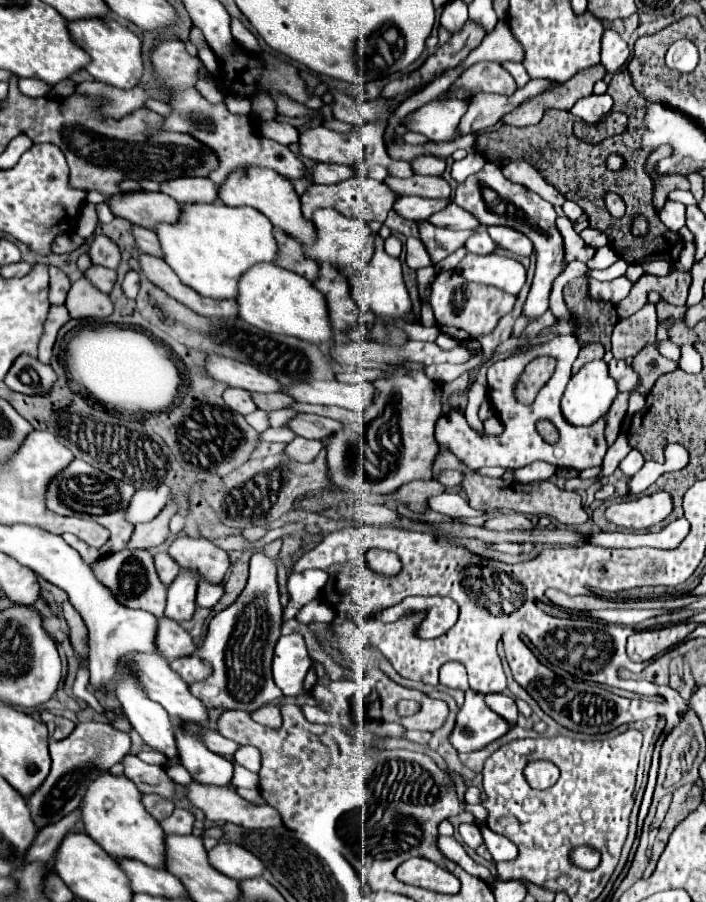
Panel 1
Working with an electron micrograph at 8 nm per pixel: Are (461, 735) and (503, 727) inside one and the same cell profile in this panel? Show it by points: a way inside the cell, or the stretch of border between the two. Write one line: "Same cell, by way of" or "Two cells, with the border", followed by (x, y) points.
Same cell, by way of (460, 739)

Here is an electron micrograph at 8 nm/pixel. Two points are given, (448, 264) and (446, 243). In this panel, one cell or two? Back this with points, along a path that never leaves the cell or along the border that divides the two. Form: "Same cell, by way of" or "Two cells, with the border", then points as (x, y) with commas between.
Two cells, with the border (437, 267), (450, 254), (464, 247)

